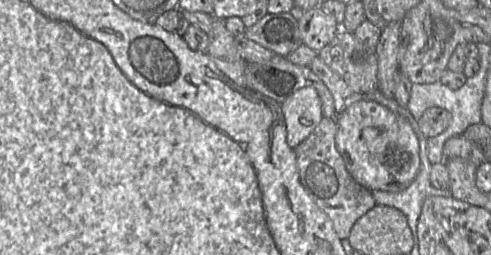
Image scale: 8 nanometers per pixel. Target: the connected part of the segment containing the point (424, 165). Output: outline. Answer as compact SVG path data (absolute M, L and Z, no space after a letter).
M419 131L418 135L420 143L420 166L414 180L399 192L372 191L376 205L396 208L407 217L409 227L414 236L425 199L431 196L451 197L450 190L439 190L432 187L430 183L430 169L432 164L427 156L427 139L421 136Z

